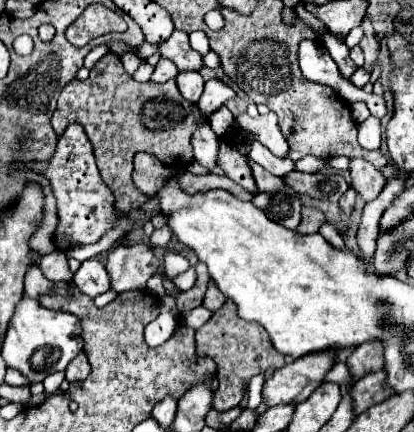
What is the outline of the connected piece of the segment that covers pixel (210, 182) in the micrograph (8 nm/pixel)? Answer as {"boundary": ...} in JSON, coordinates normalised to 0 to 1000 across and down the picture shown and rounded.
{"boundary":[[[447,396],[442,405],[432,405],[432,433],[442,442],[452,442],[452,451],[476,451],[476,447],[500,447],[514,438],[543,438],[558,451],[568,451],[572,461],[611,461],[611,447],[592,442],[582,428],[572,428],[568,419],[558,419],[553,410],[529,410],[529,405],[471,405]]]}

